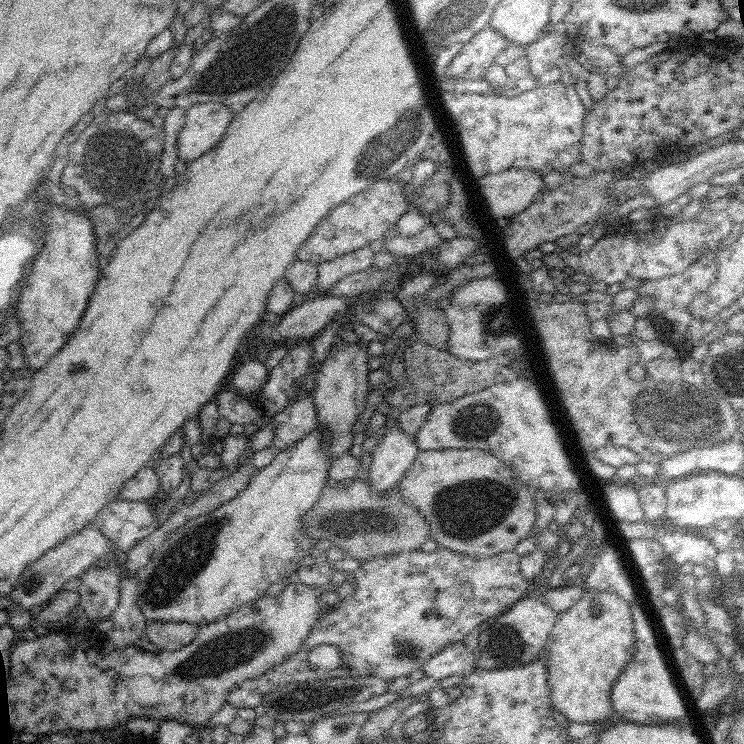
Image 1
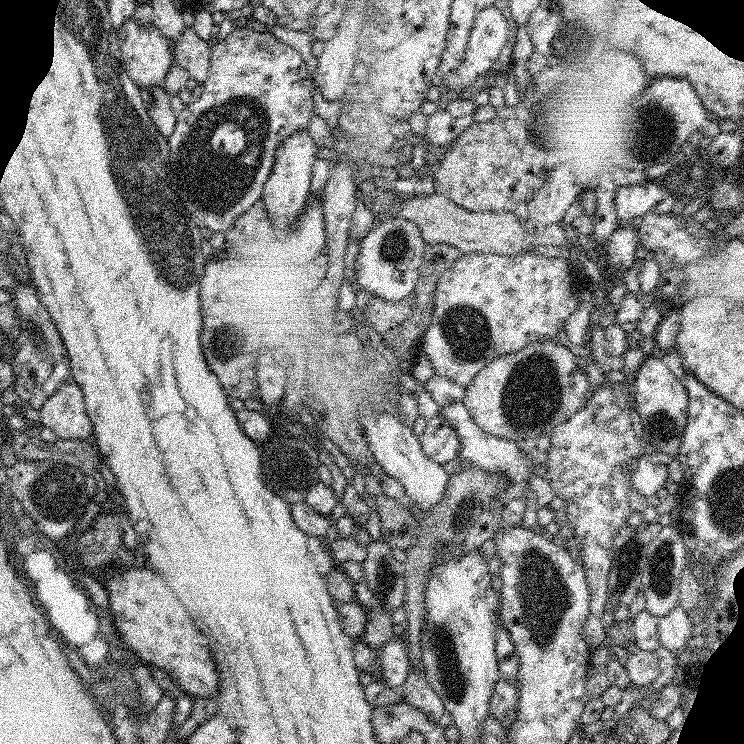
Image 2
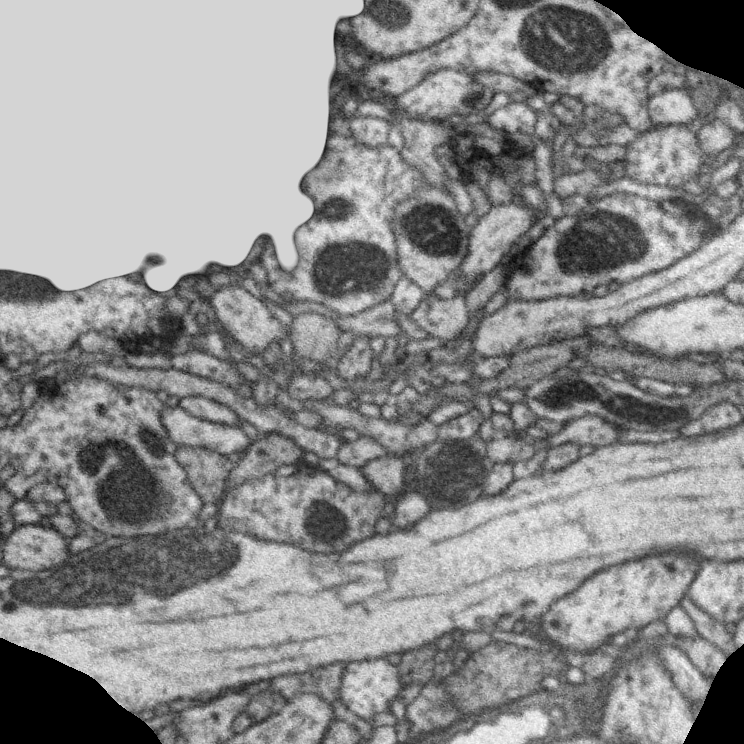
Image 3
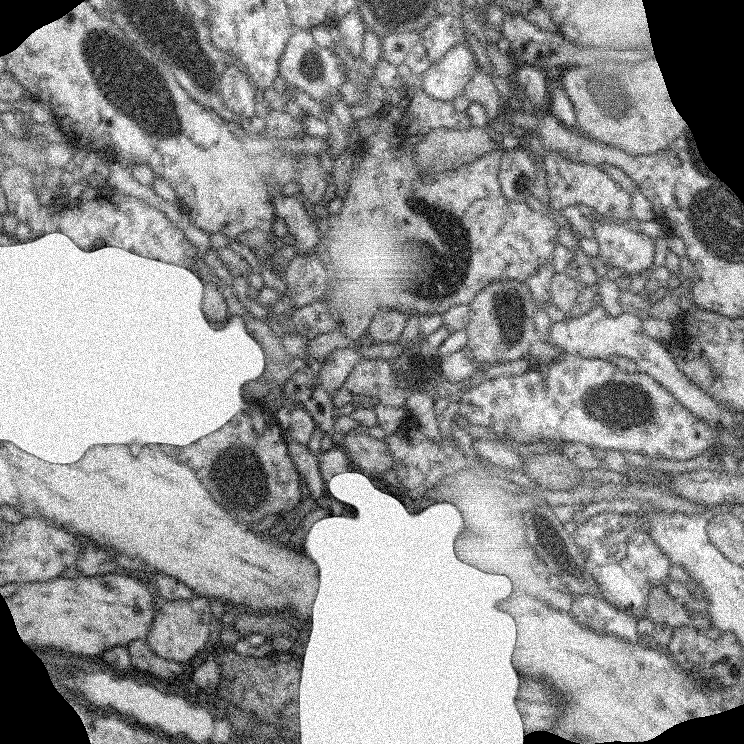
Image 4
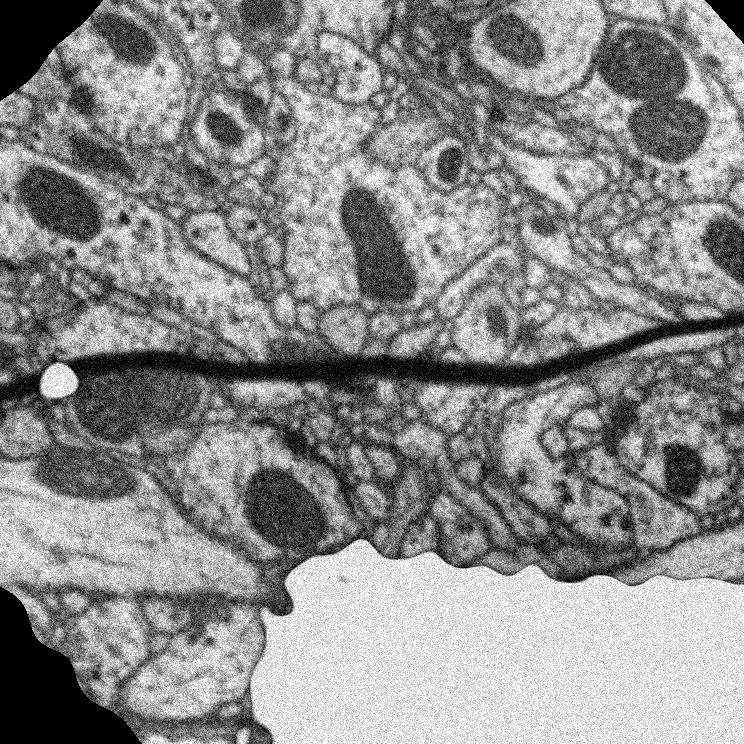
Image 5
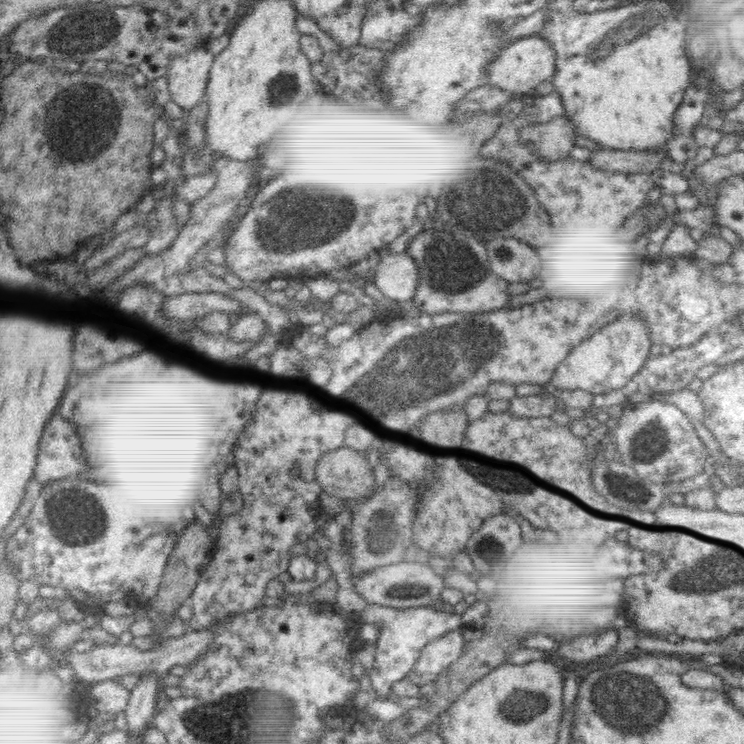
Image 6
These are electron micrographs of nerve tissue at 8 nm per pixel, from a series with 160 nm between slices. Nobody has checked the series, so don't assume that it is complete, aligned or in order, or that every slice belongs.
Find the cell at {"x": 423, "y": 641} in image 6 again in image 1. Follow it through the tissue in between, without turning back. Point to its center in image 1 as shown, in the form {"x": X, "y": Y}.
{"x": 456, "y": 660}

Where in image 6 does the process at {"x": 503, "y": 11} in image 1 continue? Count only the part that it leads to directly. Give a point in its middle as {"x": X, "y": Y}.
{"x": 520, "y": 67}

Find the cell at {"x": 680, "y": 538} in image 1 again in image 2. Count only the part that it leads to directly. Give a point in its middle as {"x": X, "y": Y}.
{"x": 632, "y": 202}

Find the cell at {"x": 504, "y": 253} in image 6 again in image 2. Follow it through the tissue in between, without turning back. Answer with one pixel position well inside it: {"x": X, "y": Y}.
{"x": 308, "y": 238}

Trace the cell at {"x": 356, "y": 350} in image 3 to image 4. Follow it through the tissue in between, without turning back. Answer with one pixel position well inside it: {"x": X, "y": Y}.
{"x": 387, "y": 325}

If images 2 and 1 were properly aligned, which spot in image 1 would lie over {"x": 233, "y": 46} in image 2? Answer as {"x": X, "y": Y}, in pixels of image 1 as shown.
{"x": 562, "y": 96}

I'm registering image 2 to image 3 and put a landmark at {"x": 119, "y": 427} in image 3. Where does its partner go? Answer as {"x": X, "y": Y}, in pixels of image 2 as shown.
{"x": 278, "y": 131}

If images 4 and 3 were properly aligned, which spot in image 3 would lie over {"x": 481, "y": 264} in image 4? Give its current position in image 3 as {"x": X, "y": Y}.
{"x": 395, "y": 221}

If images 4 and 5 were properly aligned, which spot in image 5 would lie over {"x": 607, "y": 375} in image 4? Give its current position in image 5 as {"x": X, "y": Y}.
{"x": 597, "y": 318}

